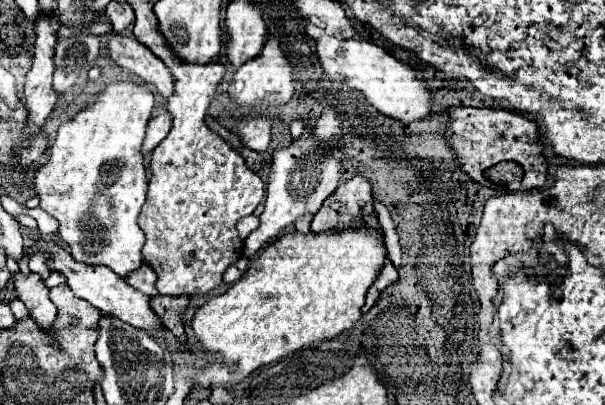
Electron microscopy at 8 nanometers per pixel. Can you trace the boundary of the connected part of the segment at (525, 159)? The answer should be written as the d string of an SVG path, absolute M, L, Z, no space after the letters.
M451 106L443 112L447 116L445 140L449 148L455 152L459 166L471 176L471 180L485 184L483 170L499 164L503 160L513 160L523 166L525 176L521 180L519 190L541 188L547 180L547 164L543 158L543 146L537 140L537 124L527 120L515 112L501 108L469 108L469 106Z

